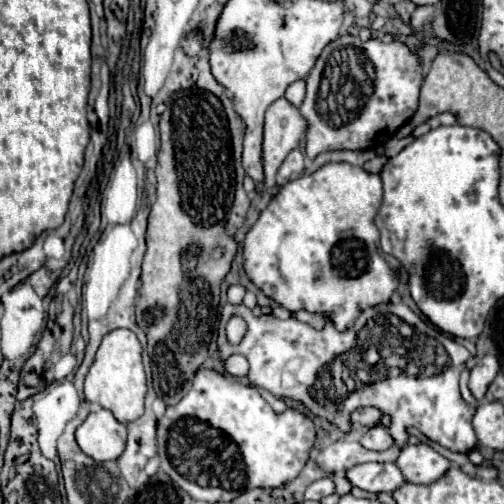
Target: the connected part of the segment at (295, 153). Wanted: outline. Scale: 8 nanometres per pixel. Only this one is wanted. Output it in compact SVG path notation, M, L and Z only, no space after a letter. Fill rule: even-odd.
M292 150L286 160L282 162L280 170L278 170L278 176L282 180L288 180L292 174L300 174L304 170L304 154L300 150Z

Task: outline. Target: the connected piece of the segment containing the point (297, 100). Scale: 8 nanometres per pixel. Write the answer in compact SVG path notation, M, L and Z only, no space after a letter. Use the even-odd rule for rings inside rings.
M296 80L288 86L286 90L286 100L292 102L294 106L300 106L304 100L304 92L306 92L306 82L304 80Z

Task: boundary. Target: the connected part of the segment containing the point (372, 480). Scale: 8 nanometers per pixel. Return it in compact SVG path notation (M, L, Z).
M378 462L358 464L346 472L346 478L352 482L352 486L376 494L378 492L392 494L406 482L396 464L378 464Z

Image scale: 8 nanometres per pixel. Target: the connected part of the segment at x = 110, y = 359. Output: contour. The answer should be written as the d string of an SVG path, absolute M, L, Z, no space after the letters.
M112 330L104 336L96 360L86 374L84 396L90 404L98 404L114 414L122 424L134 422L144 414L144 396L146 396L146 373L142 366L142 346L132 330Z

